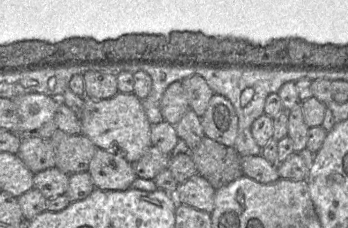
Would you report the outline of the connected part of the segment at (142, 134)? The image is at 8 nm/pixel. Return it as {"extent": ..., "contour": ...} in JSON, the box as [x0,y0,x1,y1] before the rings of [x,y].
{"extent":[81,92,151,162],"contour":[[[118,92],[104,100],[85,98],[85,109],[81,117],[82,134],[97,148],[121,154],[128,162],[138,161],[151,147],[151,124],[140,100],[133,93]]]}

